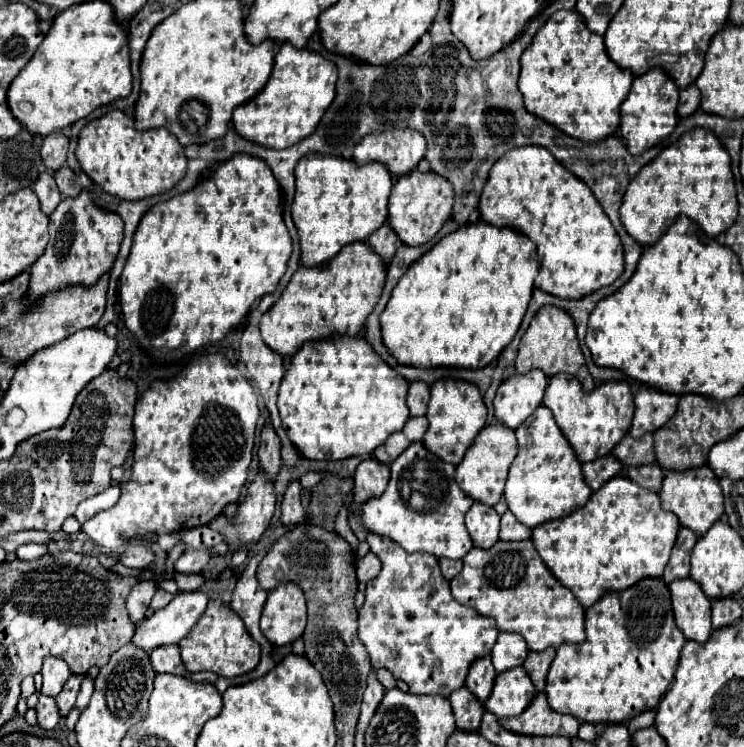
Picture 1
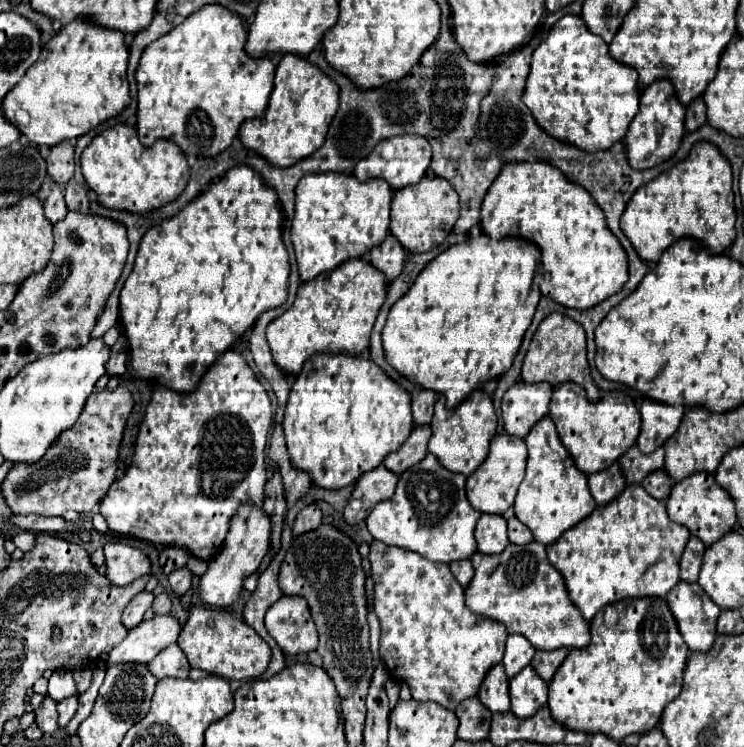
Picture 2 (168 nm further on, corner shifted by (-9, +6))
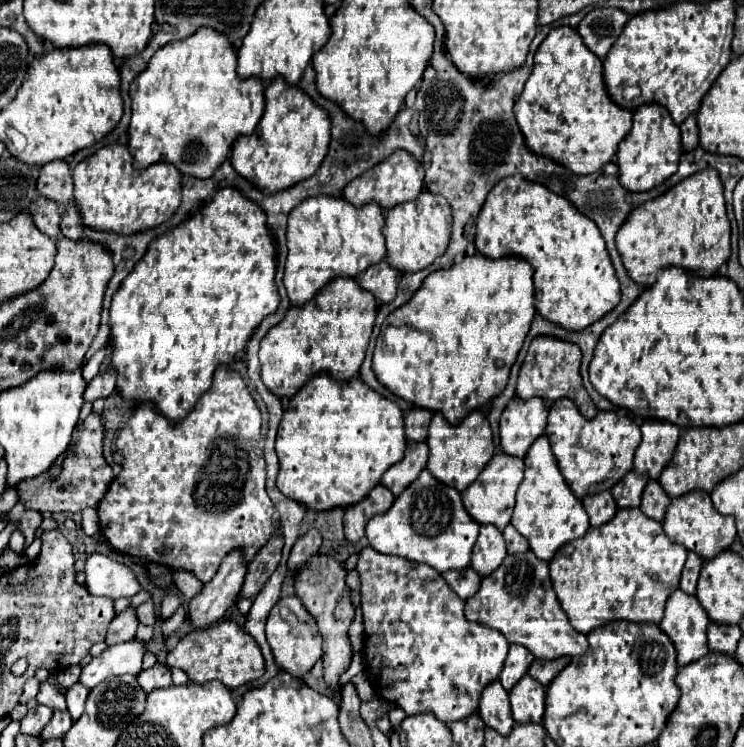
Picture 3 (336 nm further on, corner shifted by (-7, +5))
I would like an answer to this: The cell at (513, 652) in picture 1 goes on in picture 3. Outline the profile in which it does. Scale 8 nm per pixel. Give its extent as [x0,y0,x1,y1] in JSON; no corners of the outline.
[499,646,533,692]

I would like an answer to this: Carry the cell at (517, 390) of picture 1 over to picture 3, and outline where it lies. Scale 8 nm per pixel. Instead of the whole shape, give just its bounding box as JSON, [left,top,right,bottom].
[499,398,547,458]

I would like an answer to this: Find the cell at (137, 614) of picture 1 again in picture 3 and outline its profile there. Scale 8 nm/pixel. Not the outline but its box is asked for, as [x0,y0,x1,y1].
[107,608,139,646]

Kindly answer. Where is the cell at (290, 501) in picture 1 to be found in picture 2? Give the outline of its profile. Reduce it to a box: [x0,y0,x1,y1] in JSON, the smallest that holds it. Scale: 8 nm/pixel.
[293,503,321,535]

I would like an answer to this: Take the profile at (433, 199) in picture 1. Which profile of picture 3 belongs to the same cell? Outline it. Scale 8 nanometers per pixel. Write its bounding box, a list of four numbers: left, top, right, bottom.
[383,190,451,272]

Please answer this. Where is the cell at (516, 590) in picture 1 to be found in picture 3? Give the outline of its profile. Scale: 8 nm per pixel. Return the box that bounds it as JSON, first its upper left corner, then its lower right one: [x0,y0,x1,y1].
[465,550,589,660]

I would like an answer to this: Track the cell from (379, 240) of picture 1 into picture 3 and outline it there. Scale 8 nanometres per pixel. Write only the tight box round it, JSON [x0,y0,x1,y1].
[359,260,399,304]

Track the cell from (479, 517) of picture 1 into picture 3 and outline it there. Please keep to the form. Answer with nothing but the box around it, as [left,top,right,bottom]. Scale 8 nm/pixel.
[471,526,507,576]

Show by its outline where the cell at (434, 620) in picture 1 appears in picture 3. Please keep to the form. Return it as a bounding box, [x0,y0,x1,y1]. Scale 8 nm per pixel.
[355,548,509,724]

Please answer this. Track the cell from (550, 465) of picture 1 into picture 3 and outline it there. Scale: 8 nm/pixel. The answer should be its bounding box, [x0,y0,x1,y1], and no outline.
[511,436,589,562]

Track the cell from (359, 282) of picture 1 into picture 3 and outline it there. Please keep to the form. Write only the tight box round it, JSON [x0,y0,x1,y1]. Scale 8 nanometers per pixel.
[259,280,377,398]

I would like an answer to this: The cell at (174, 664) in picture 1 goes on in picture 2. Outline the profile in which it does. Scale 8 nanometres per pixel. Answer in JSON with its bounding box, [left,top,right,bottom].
[149,645,189,679]

